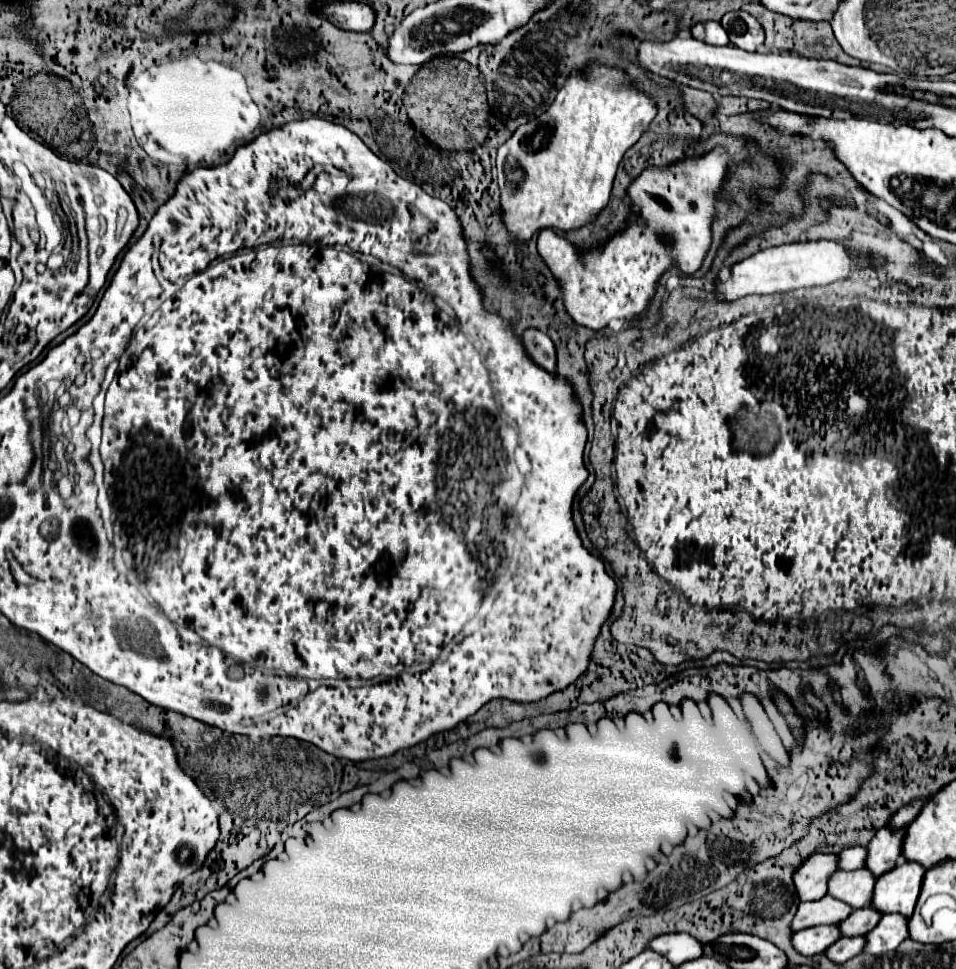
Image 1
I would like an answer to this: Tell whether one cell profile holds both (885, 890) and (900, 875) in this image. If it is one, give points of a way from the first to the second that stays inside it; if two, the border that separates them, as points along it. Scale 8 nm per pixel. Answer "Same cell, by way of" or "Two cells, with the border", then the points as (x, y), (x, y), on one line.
Same cell, by way of (895, 885)

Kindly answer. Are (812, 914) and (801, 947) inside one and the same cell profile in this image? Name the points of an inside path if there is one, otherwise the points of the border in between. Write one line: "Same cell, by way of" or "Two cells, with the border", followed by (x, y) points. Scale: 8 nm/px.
Two cells, with the border (795, 932), (804, 929), (809, 929), (810, 927), (817, 927), (820, 925), (839, 925)

